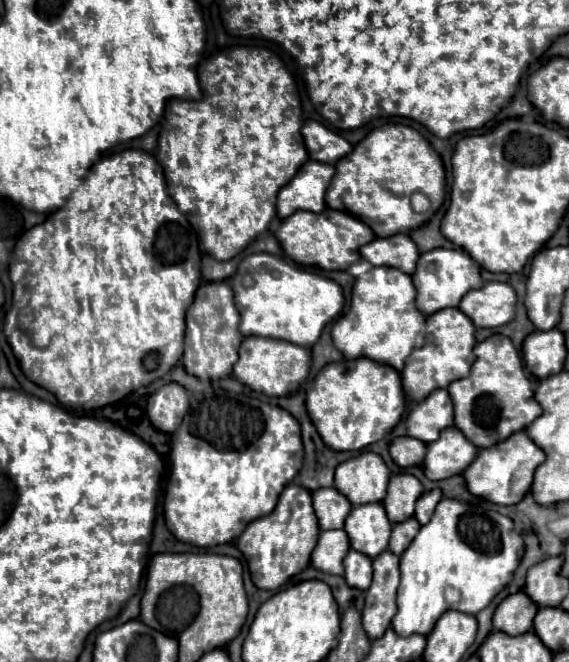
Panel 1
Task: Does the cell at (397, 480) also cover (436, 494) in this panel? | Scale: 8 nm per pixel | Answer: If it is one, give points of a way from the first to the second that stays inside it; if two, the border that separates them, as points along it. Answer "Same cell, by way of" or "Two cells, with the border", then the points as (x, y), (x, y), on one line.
Two cells, with the border (414, 516), (416, 501), (419, 500), (419, 498), (425, 493), (425, 490)

